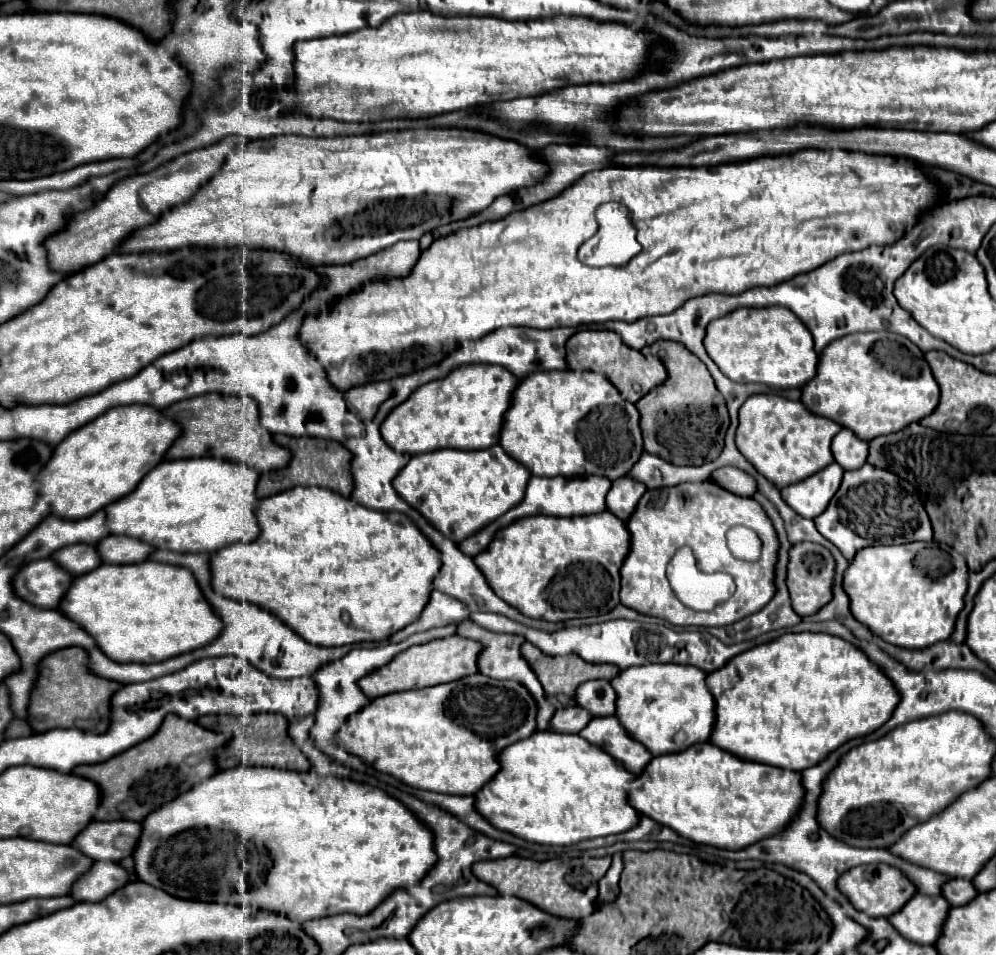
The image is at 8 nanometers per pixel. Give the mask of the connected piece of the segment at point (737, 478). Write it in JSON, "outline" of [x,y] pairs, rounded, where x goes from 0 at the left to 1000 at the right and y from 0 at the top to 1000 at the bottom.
{"outline":[[[722,490],[718,494],[714,494],[712,503],[716,503],[718,507],[724,507],[724,511],[740,517],[740,519],[756,519],[758,515],[758,503],[748,496],[742,490]]]}

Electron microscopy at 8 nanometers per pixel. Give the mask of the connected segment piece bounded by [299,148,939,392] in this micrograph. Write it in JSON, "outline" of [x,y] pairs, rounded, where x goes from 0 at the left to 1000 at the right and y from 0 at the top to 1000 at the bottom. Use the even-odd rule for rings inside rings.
{"outline":[[[802,157],[796,161],[786,161],[786,163],[766,163],[758,165],[752,170],[742,170],[742,172],[722,172],[714,176],[658,176],[658,174],[636,174],[636,176],[603,176],[589,180],[583,184],[579,191],[575,191],[571,197],[567,197],[561,205],[551,207],[547,212],[529,216],[525,220],[515,220],[503,230],[493,230],[485,232],[475,239],[463,239],[451,247],[439,249],[433,253],[429,262],[423,262],[419,276],[407,291],[391,291],[391,293],[368,293],[364,299],[352,304],[346,310],[340,310],[324,329],[316,331],[306,331],[300,343],[302,358],[306,364],[310,364],[310,371],[324,381],[326,392],[330,400],[338,408],[350,408],[356,404],[364,404],[368,400],[383,400],[383,398],[395,398],[399,394],[409,394],[421,387],[427,387],[431,383],[441,381],[447,377],[451,371],[455,371],[459,364],[463,364],[465,358],[475,358],[481,356],[505,341],[531,341],[539,346],[551,346],[551,343],[563,343],[563,341],[581,341],[581,339],[591,339],[591,337],[611,337],[611,335],[626,335],[626,337],[638,337],[648,331],[660,331],[660,329],[672,329],[680,325],[686,316],[698,310],[706,310],[712,306],[722,306],[722,308],[744,308],[752,302],[758,299],[774,299],[782,297],[786,293],[792,293],[800,289],[802,285],[812,285],[830,272],[838,270],[840,266],[852,264],[852,262],[862,262],[868,258],[889,258],[899,253],[909,239],[913,239],[927,222],[935,220],[941,214],[941,195],[937,188],[933,188],[923,176],[921,170],[913,165],[897,165],[897,163],[881,163],[881,161],[868,161],[868,159],[850,159],[850,157]],[[605,212],[623,212],[634,220],[636,235],[640,240],[640,251],[646,258],[646,262],[632,272],[628,281],[591,281],[583,276],[577,270],[579,260],[593,249],[599,243],[599,232],[597,232],[597,218]]]}

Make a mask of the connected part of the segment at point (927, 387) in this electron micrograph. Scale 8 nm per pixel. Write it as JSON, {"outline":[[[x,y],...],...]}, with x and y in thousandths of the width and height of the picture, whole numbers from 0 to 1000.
{"outline":[[[881,348],[852,350],[838,356],[832,364],[828,364],[828,369],[824,369],[820,394],[804,408],[804,421],[808,427],[840,440],[846,448],[860,452],[864,461],[877,461],[879,457],[907,450],[911,444],[933,436],[943,421],[943,404],[927,369],[919,360],[913,360],[913,394],[885,385],[885,381],[872,373],[872,364],[877,364],[877,360],[881,360]]]}

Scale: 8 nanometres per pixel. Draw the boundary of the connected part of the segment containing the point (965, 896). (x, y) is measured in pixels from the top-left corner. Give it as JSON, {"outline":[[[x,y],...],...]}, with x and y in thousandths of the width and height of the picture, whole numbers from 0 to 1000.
{"outline":[[[959,919],[959,921],[953,921],[945,928],[945,936],[947,940],[955,947],[955,949],[967,949],[971,947],[973,942],[979,940],[981,932],[977,930],[975,921],[967,921],[967,919]]]}

